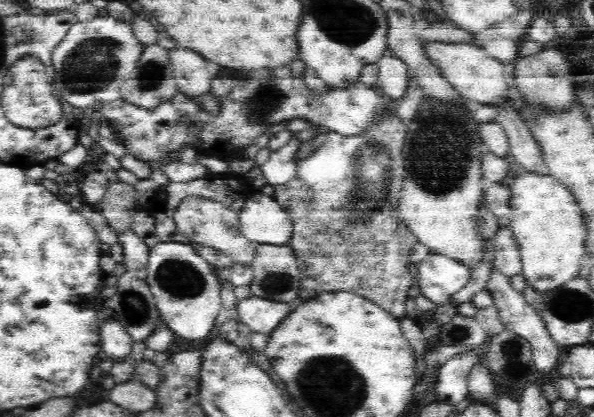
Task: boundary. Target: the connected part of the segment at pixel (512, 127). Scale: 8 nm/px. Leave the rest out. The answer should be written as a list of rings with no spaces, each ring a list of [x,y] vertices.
[[[498,107],[497,120],[507,133],[510,144],[510,155],[515,160],[515,167],[524,171],[536,172],[537,166],[543,162],[544,154],[539,143],[528,132],[524,120],[509,109],[509,107]]]

